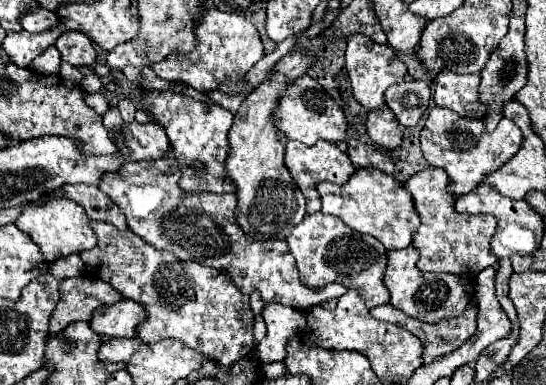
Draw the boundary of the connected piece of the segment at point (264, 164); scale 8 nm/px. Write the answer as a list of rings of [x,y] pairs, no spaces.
[[[289,52],[287,56],[283,56],[273,68],[275,76],[259,84],[257,90],[241,102],[235,114],[235,122],[229,130],[229,154],[225,160],[225,168],[227,176],[237,188],[235,222],[253,240],[285,238],[283,232],[291,234],[293,226],[297,226],[305,216],[305,198],[295,186],[295,180],[289,176],[289,170],[283,166],[283,146],[287,138],[279,134],[279,130],[275,130],[271,112],[277,106],[277,100],[283,94],[285,86],[297,76],[305,74],[311,64],[313,60],[307,58],[303,52]]]

